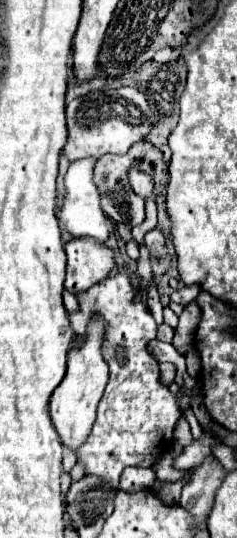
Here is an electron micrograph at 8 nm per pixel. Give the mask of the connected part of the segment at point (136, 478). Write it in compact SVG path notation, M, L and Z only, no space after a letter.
M129 468L121 476L119 488L125 492L139 492L139 490L151 490L155 484L155 474L151 468Z

